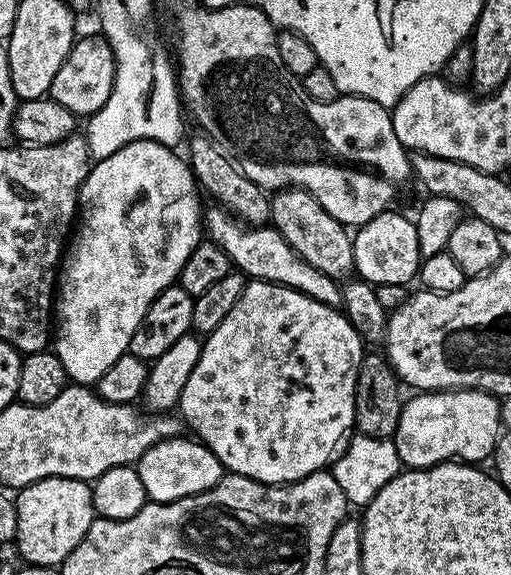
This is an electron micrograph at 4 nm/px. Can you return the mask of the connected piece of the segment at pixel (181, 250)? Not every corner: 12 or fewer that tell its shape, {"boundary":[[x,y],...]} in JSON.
{"boundary":[[154,140],[90,167],[59,265],[74,385],[128,353],[202,243],[192,168]]}

